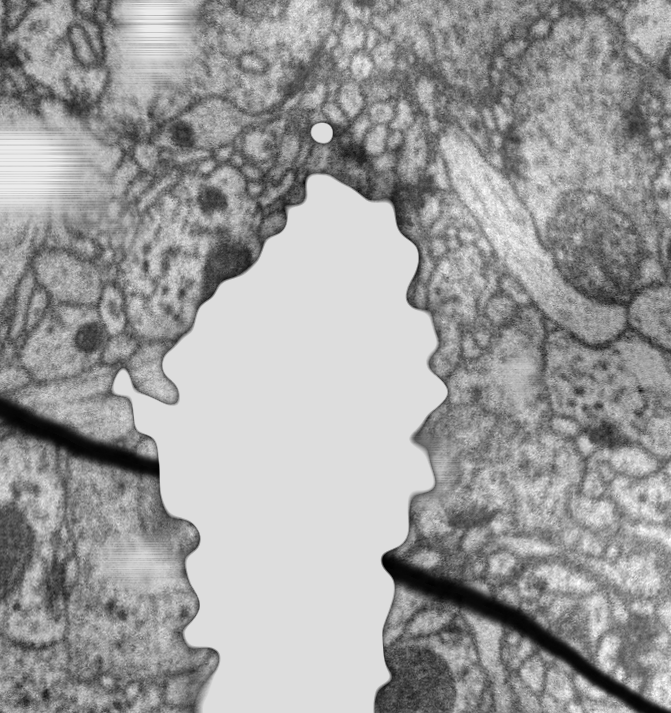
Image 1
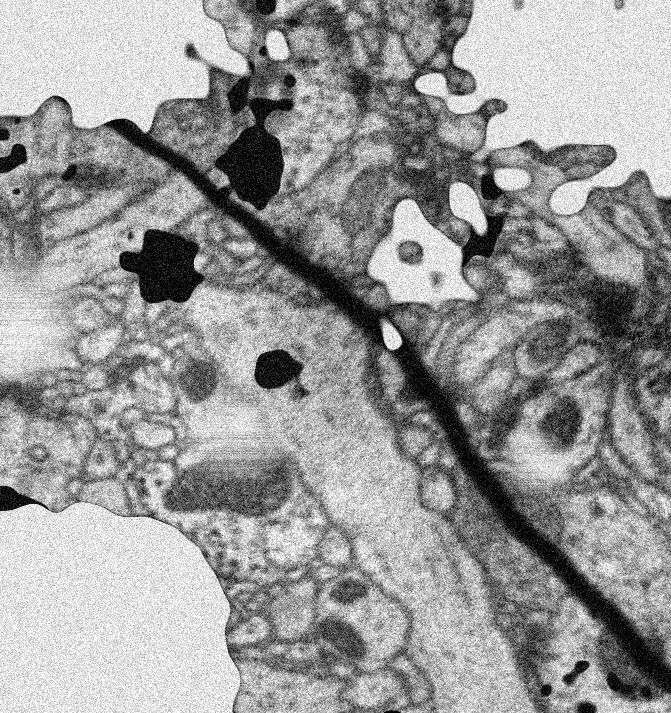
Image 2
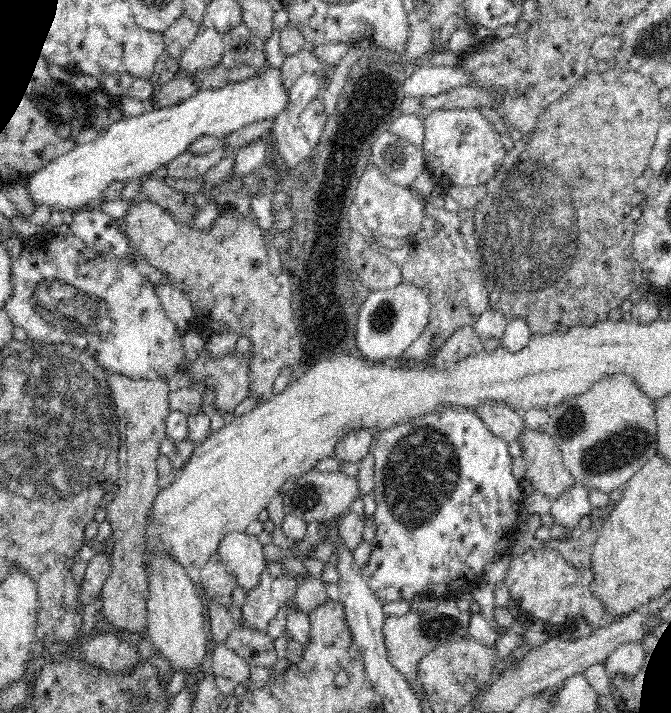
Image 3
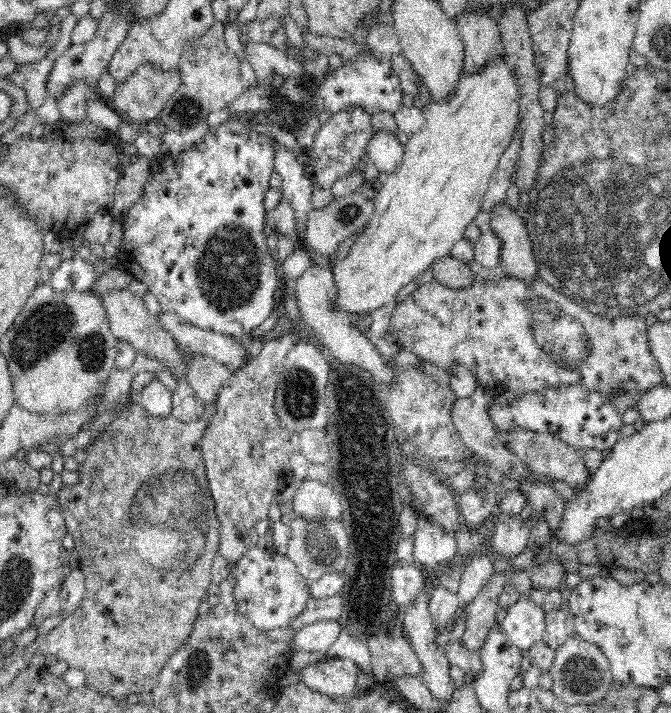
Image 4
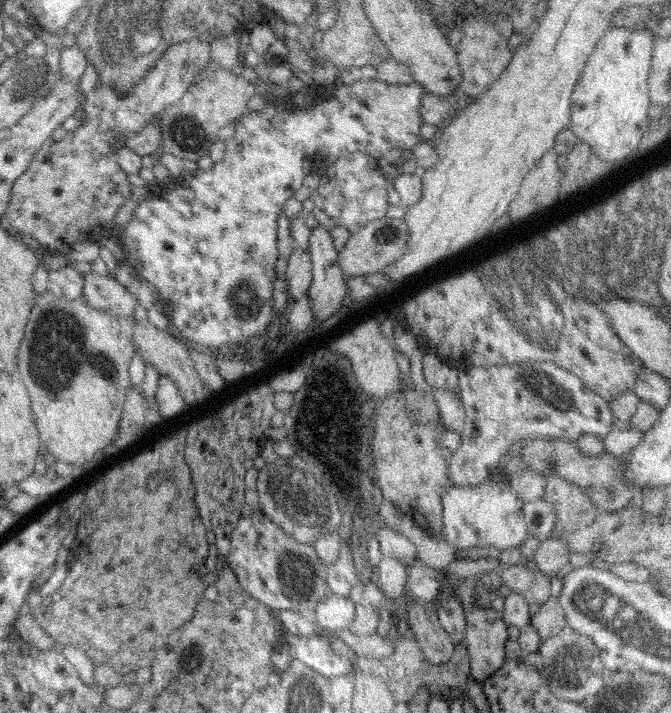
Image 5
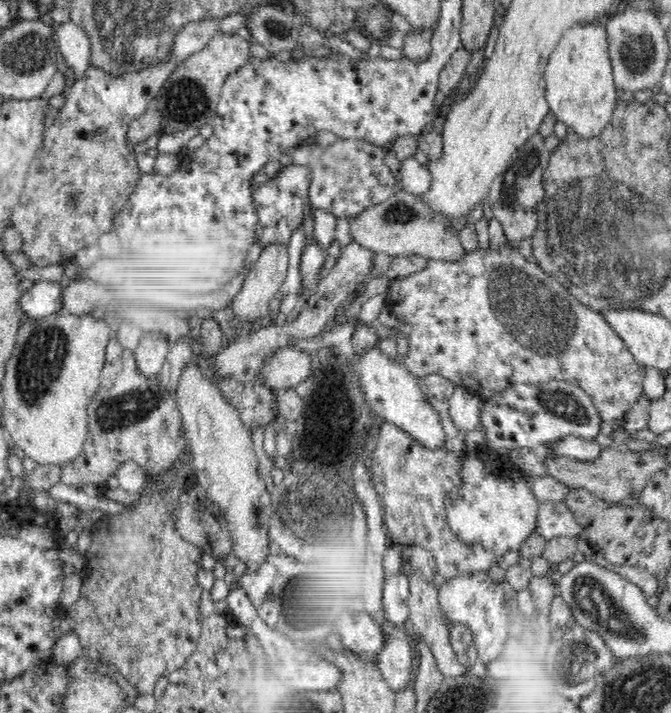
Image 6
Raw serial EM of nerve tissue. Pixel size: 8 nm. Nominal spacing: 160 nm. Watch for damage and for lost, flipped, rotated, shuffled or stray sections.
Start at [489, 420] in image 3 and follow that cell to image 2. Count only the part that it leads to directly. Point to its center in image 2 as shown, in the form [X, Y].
[333, 548]

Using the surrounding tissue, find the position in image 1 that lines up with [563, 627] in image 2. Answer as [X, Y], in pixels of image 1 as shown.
[48, 476]

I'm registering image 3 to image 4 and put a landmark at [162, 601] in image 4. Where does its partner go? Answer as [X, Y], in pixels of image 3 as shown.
[555, 153]

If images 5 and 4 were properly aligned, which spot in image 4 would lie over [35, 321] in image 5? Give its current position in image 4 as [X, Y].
[28, 326]

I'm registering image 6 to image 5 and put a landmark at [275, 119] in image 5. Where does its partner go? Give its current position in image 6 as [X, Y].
[275, 88]

